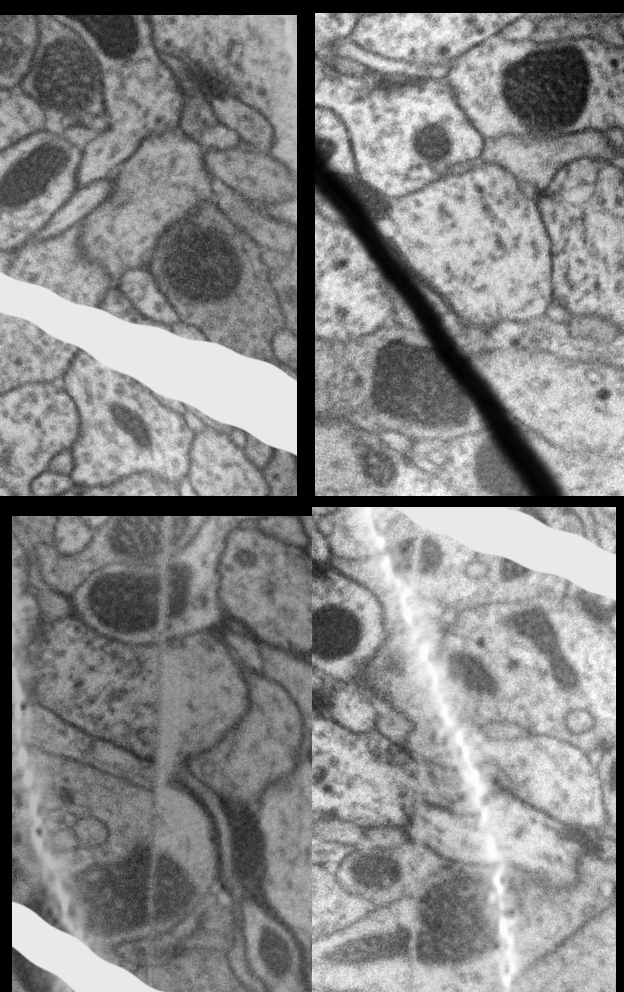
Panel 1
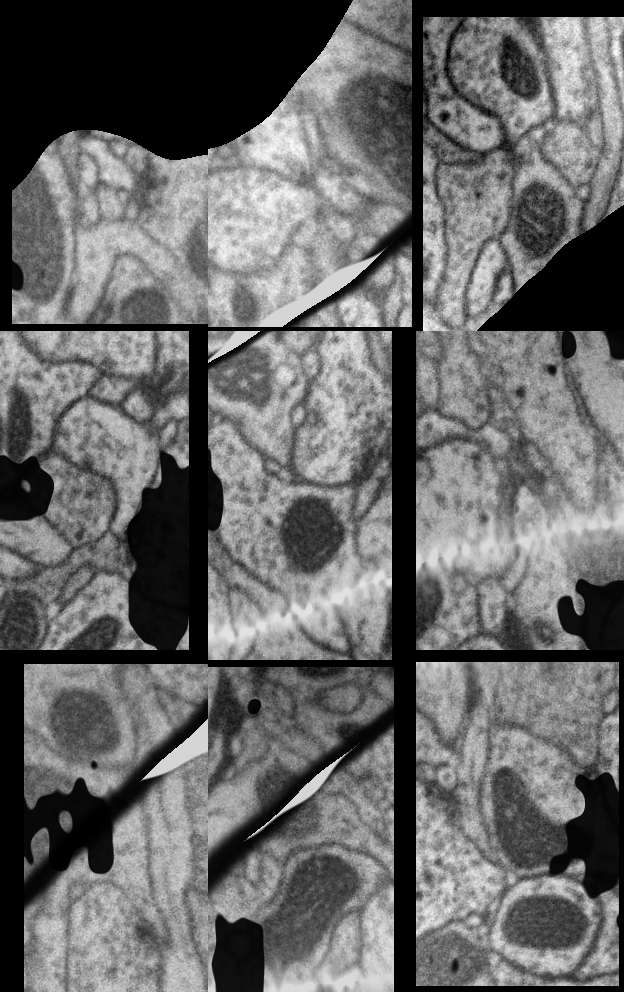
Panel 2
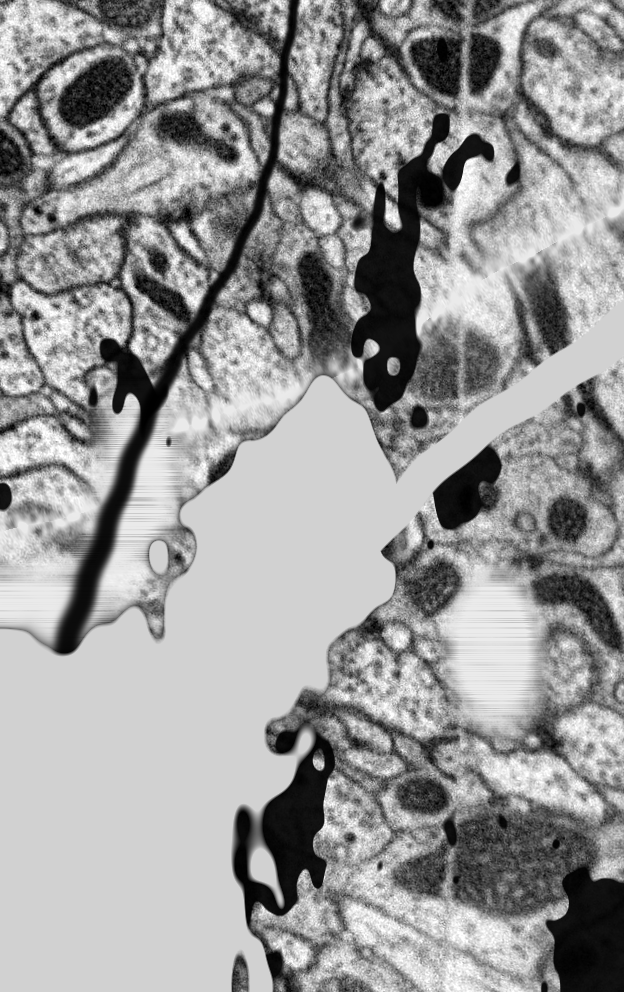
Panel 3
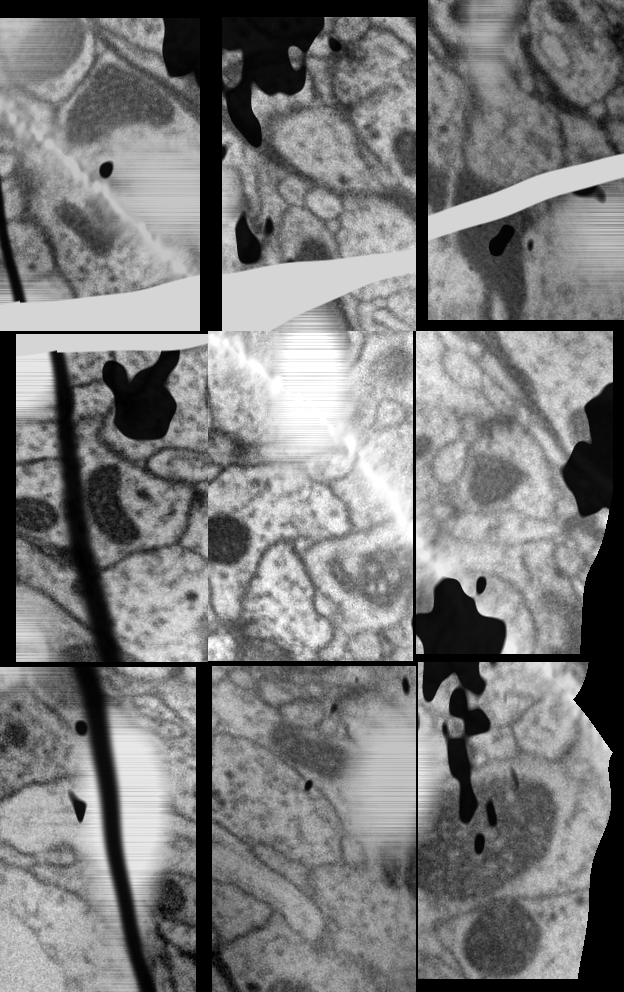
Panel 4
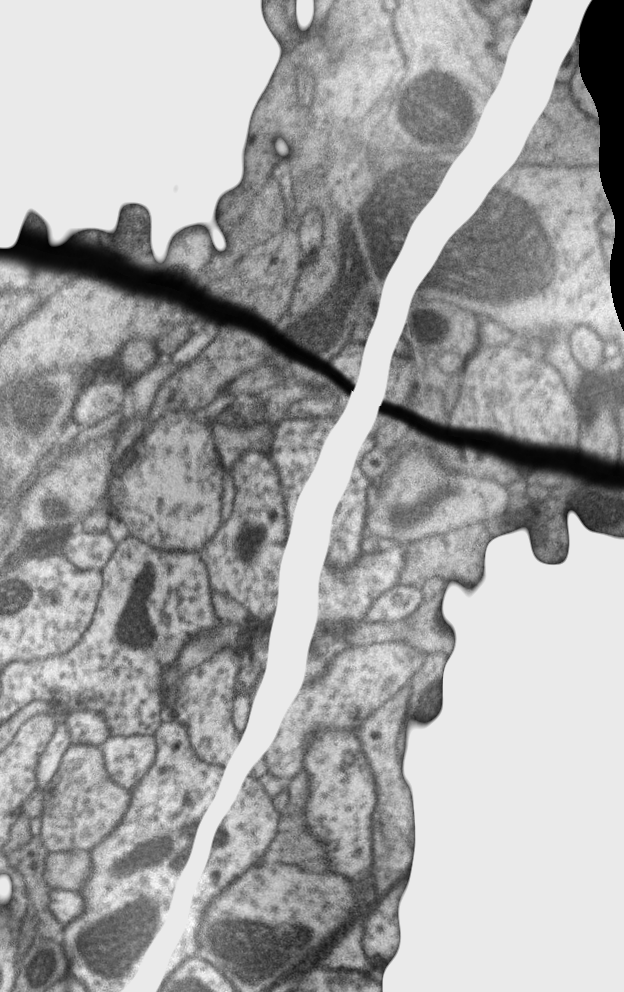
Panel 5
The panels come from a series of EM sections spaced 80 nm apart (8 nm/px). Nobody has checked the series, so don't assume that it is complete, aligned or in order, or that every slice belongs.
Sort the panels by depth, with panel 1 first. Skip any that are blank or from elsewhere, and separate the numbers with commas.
1, 3, 2, 4, 5

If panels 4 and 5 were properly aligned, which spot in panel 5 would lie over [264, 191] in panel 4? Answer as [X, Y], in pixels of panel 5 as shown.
[389, 843]

